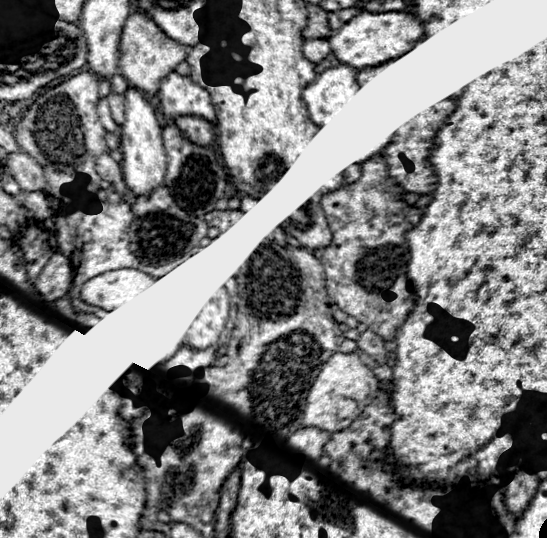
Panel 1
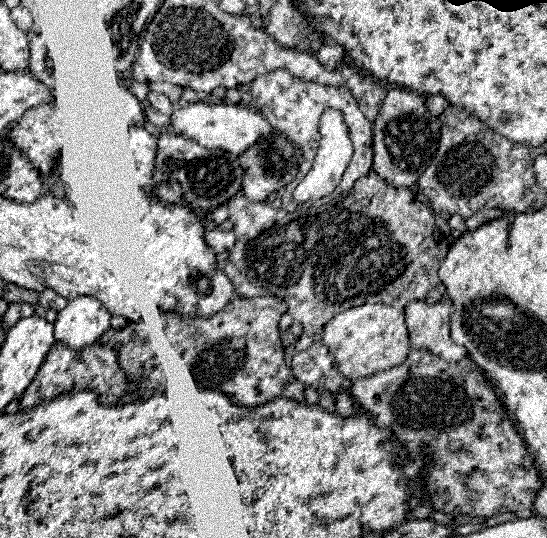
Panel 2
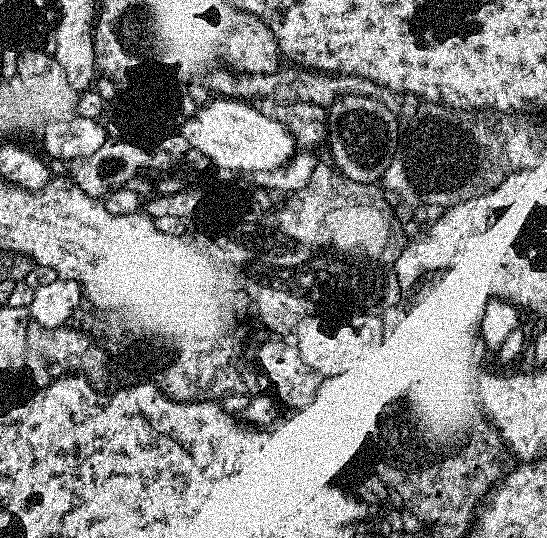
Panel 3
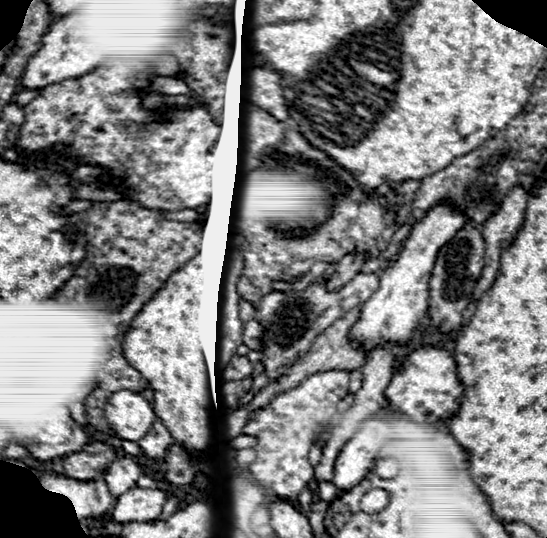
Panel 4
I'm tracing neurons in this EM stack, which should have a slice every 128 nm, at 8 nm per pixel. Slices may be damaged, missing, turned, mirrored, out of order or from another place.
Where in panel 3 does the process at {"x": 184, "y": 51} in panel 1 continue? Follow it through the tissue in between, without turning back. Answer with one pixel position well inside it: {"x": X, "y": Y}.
{"x": 52, "y": 97}

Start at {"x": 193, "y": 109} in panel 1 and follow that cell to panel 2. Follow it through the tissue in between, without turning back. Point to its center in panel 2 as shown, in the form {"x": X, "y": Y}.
{"x": 138, "y": 146}

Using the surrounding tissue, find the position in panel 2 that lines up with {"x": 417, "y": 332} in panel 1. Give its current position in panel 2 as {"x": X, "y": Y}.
{"x": 287, "y": 408}

